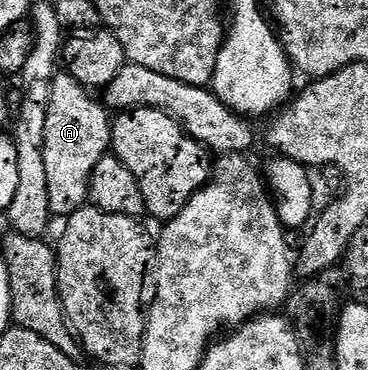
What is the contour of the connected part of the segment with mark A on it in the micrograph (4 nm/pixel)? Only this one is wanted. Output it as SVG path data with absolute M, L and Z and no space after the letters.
M67 73L57 74L55 81L52 82L50 109L46 117L44 160L46 161L46 193L50 197L52 215L56 217L70 216L89 202L88 190L94 165L98 165L98 161L102 161L102 157L109 154L112 146L112 119L109 108L99 98L92 99L92 95L93 92L89 88L74 81L74 77L70 77Z

